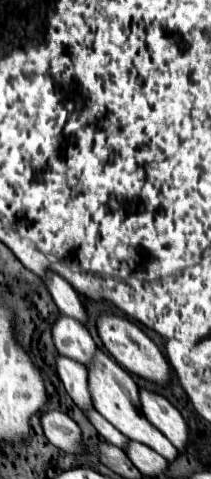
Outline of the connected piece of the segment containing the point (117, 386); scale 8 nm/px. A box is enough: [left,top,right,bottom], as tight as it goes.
[88,350,178,462]

